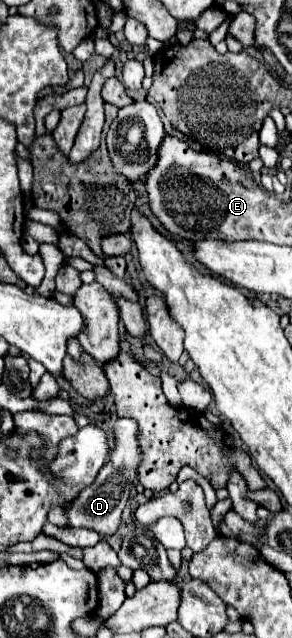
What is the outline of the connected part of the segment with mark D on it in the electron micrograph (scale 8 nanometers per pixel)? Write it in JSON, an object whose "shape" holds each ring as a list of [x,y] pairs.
{"shape":[[[119,418],[115,428],[115,450],[111,452],[109,462],[99,470],[95,482],[87,486],[71,504],[65,506],[65,528],[89,528],[99,532],[103,538],[113,536],[121,524],[121,512],[127,506],[131,484],[137,476],[137,466],[141,460],[141,452],[137,448],[137,422],[133,418]]]}

